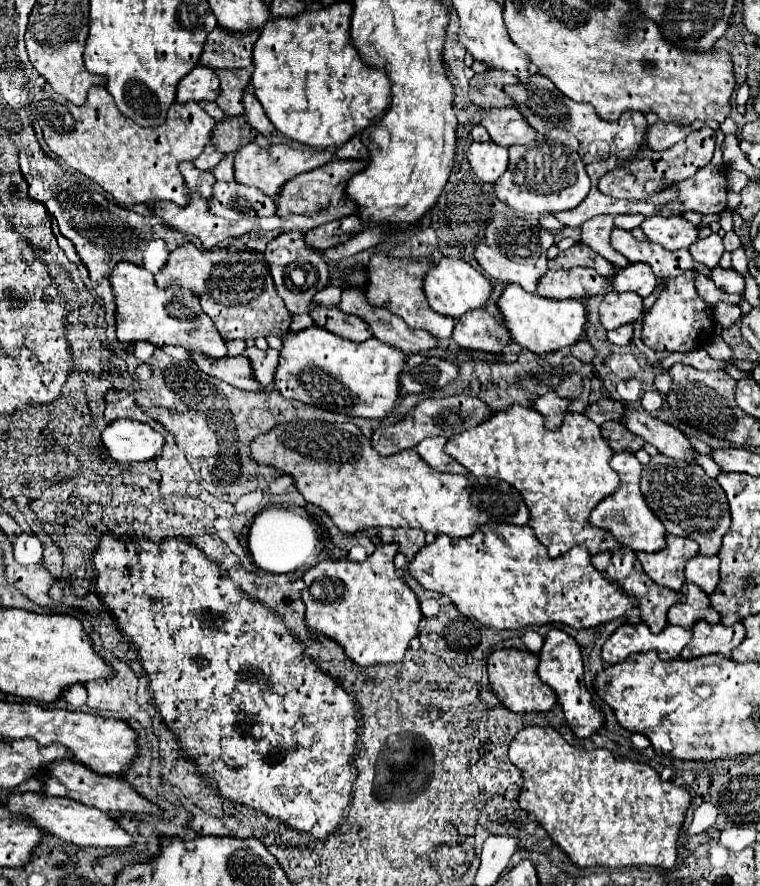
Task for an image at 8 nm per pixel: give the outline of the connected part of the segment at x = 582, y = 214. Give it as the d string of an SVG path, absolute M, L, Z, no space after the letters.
M590 190L588 198L580 206L576 206L576 210L570 210L568 214L556 214L556 218L570 228L578 228L594 216L618 216L618 200L602 194L600 190L596 194L592 194Z

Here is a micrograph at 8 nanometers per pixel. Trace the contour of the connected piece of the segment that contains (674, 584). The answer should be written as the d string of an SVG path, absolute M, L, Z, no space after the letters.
M668 536L668 546L660 552L636 552L644 572L660 586L680 590L686 582L684 566L690 558L698 556L698 542L690 538Z

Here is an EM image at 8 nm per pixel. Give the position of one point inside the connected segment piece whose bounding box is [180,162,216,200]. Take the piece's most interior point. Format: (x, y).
(198, 181)

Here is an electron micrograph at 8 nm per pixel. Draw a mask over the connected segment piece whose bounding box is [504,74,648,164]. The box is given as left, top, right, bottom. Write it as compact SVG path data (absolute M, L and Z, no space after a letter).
M540 74L528 76L522 84L506 86L504 90L508 90L508 94L512 94L512 98L516 98L516 106L522 110L526 120L538 132L546 132L550 128L564 128L570 134L574 134L580 142L578 154L584 164L606 160L610 156L616 156L618 162L624 162L624 158L632 158L632 154L636 154L636 150L640 150L640 146L646 144L644 140L646 140L648 124L646 124L644 114L626 112L626 114L622 114L620 120L606 122L596 116L596 112L590 104L582 104L582 102L578 104L578 102L566 98L546 76L540 76Z

